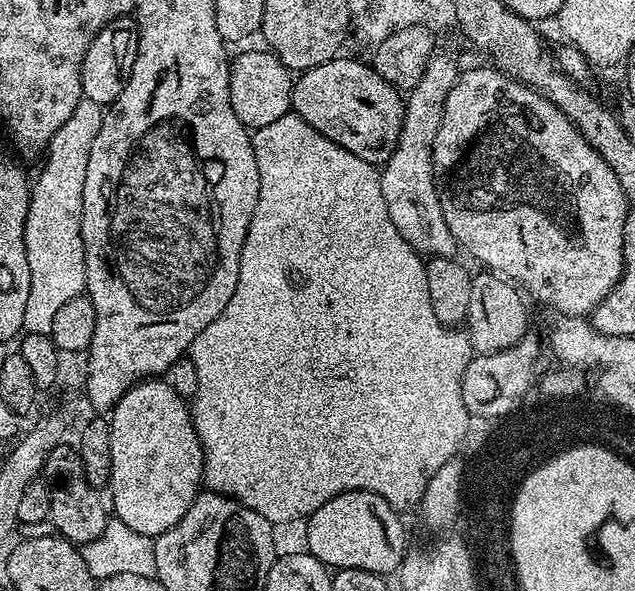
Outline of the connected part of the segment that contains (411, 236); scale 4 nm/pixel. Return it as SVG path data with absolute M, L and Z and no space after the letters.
M440 54L429 57L423 78L419 78L405 100L405 117L399 142L391 158L380 169L383 202L387 202L387 214L391 214L395 230L399 230L405 241L425 258L456 257L459 252L451 226L447 226L447 218L443 218L443 206L439 202L437 183L433 177L433 143L439 134L447 94L451 94L451 86L455 86L458 75L459 67L455 61Z

